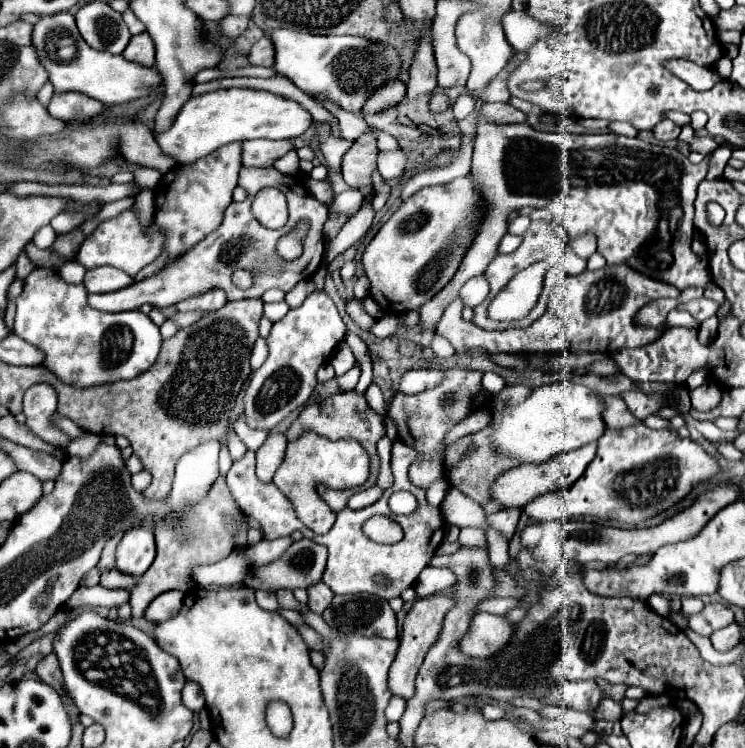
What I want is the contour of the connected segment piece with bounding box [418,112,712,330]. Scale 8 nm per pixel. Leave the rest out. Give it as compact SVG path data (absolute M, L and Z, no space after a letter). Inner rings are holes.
M478 112L476 144L470 174L474 180L474 190L482 204L482 222L478 224L474 244L470 244L470 248L466 250L466 258L462 258L454 280L450 280L450 284L446 284L446 288L442 288L438 296L418 308L420 326L424 330L434 330L442 312L458 296L458 290L464 286L464 282L468 282L472 276L480 276L486 270L490 260L496 256L500 238L504 236L504 220L510 216L510 212L516 212L522 206L548 208L556 222L560 222L572 238L576 238L580 232L592 230L598 236L598 252L606 258L608 264L626 262L634 270L650 278L674 284L680 290L688 286L706 286L712 280L708 264L692 254L690 242L694 234L692 218L696 188L706 178L708 158L710 154L702 164L694 166L688 156L684 156L680 150L654 146L640 138L620 136L612 132L538 132L526 124L496 124L486 120Z

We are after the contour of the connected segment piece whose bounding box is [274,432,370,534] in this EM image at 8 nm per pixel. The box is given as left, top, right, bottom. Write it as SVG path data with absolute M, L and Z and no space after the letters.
M304 432L298 440L288 442L286 458L274 474L274 484L280 488L282 494L286 494L292 500L298 518L308 528L312 528L316 534L326 534L332 528L336 514L320 498L316 490L318 484L324 484L328 488L338 488L338 490L354 488L366 482L368 472L370 472L368 468L370 468L368 454L356 440L332 442L324 436L318 436L316 432Z

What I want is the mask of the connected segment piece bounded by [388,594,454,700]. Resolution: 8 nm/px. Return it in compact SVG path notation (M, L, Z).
M426 596L418 602L414 602L412 610L408 612L404 626L402 626L402 638L400 638L400 650L396 660L390 666L390 674L388 674L388 688L394 696L400 696L404 700L410 700L410 696L414 696L414 680L418 674L418 666L422 664L428 648L434 644L434 640L438 638L438 632L442 628L442 620L446 616L446 612L454 606L452 598L446 596Z

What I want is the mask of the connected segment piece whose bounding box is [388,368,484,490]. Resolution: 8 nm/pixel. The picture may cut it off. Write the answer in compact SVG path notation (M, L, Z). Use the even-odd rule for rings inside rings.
M452 368L444 370L444 380L430 390L424 390L420 394L408 396L408 394L396 394L390 408L388 416L396 422L398 428L398 440L404 444L412 446L418 452L418 460L410 466L408 476L412 484L428 490L436 480L444 476L444 458L432 458L434 454L444 452L444 438L446 434L460 424L464 418L468 418L476 406L482 406L482 372L476 370L462 370L462 368Z

